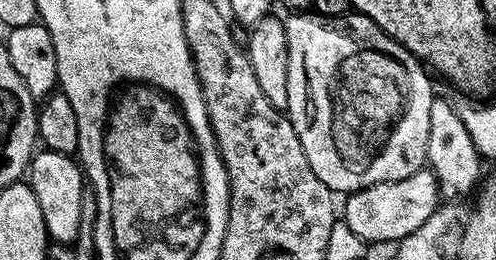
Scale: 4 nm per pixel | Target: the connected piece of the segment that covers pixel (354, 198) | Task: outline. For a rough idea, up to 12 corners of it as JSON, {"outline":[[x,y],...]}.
{"outline":[[435,174],[346,195],[341,221],[365,244],[398,244],[439,209]]}

